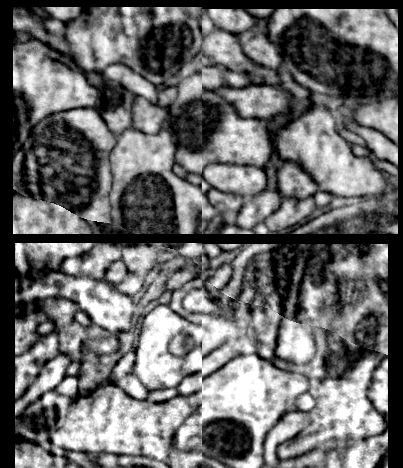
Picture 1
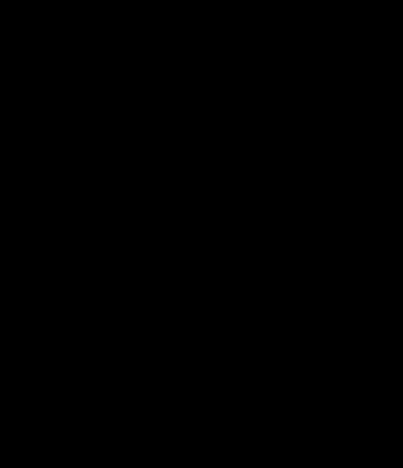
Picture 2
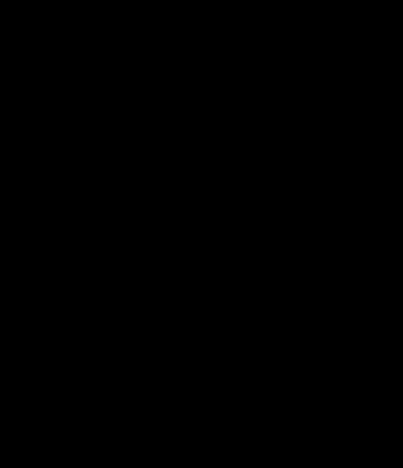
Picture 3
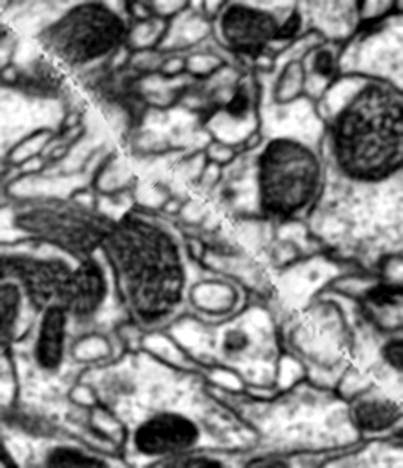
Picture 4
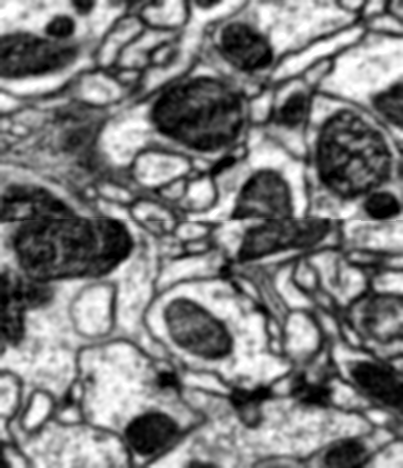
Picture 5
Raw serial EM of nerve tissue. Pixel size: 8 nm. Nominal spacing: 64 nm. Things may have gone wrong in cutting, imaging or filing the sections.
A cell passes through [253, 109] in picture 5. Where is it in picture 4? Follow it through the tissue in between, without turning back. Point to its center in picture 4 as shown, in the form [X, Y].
[291, 86]

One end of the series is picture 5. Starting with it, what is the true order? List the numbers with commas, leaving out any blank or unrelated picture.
5, 1, 4

